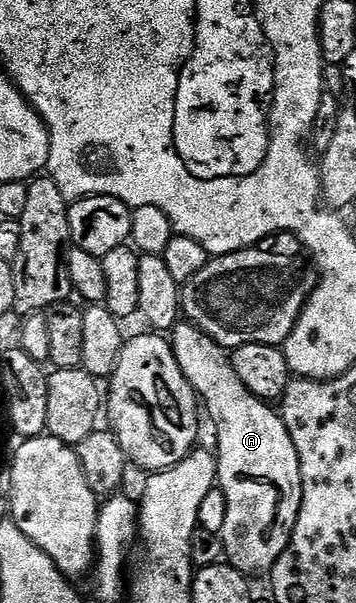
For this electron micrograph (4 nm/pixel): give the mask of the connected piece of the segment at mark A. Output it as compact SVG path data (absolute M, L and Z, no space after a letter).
M180 323L170 330L171 350L175 353L177 363L185 379L194 387L196 394L216 421L215 429L219 432L219 449L217 448L217 485L225 495L225 527L222 531L223 552L226 560L234 569L242 573L270 574L277 559L287 550L287 544L297 523L297 515L304 512L303 472L299 466L297 447L285 427L282 416L275 413L270 404L261 397L255 397L241 383L241 375L233 367L228 350L223 350L211 337L203 334L200 326Z

